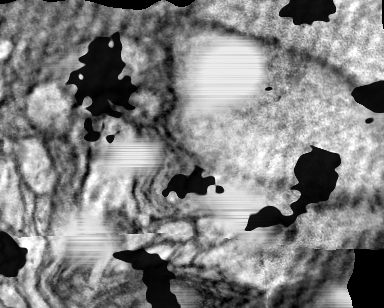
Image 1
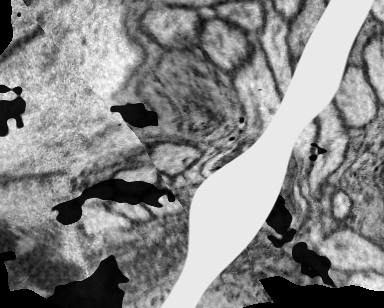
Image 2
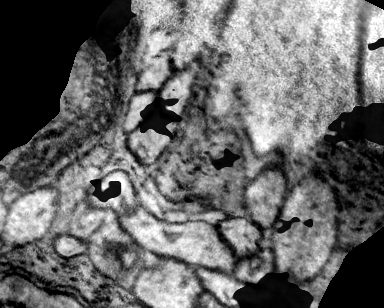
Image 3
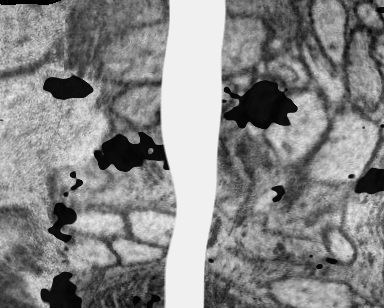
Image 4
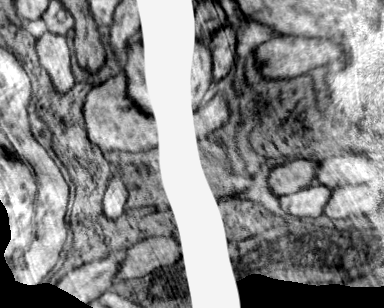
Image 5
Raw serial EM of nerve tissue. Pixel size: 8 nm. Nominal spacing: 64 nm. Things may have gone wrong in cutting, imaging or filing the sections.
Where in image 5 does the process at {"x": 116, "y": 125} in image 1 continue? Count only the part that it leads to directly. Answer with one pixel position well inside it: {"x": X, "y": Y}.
{"x": 222, "y": 44}

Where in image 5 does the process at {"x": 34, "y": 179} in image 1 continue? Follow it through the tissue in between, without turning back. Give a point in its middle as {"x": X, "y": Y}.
{"x": 110, "y": 122}

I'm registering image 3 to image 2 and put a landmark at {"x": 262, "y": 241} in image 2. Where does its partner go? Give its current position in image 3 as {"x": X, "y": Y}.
{"x": 78, "y": 151}

